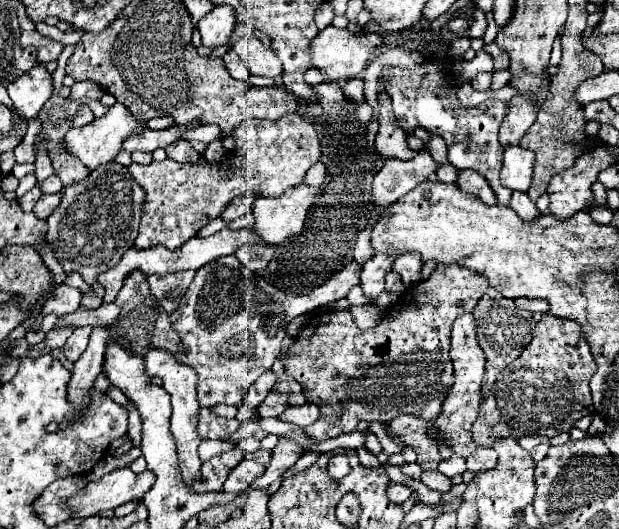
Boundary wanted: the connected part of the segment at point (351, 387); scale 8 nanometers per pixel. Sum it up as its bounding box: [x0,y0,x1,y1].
[284,264,488,440]

